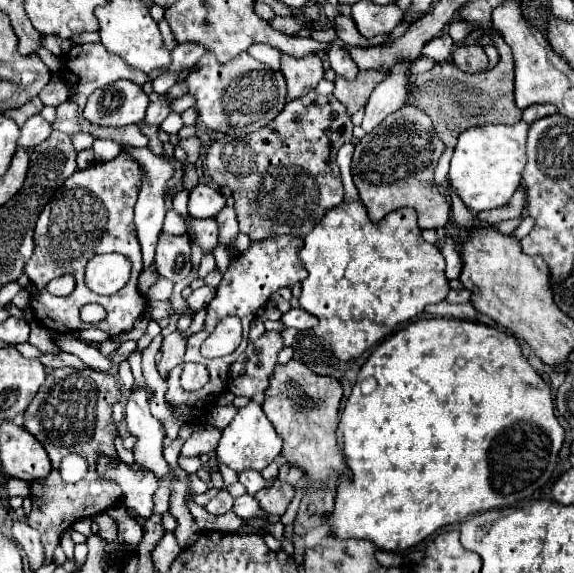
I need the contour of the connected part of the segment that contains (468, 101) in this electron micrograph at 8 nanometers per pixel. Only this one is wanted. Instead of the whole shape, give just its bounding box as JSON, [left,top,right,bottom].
[406,36,522,148]

